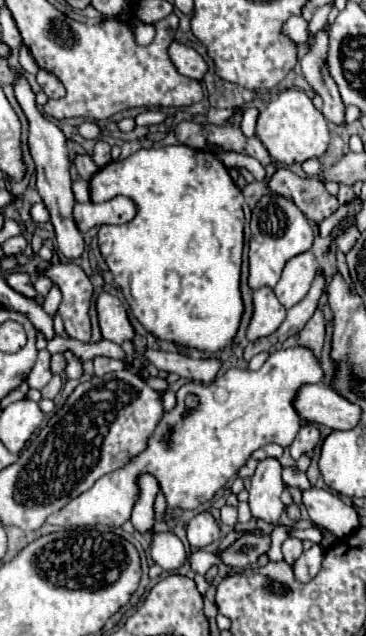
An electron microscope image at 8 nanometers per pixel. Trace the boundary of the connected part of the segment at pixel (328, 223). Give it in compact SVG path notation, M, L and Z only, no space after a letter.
M350 202L342 204L330 218L326 218L326 220L320 224L320 236L328 236L328 234L332 232L332 228L338 226L338 222L348 214L348 210L350 210Z

